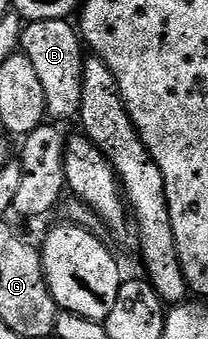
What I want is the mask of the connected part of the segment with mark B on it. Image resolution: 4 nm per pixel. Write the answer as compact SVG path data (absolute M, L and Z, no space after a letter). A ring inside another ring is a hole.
M36 20L26 22L22 28L21 53L32 60L32 68L44 88L47 115L55 123L63 124L71 118L77 119L82 99L82 64L84 61L84 43L79 31L70 27L69 21L53 22Z

